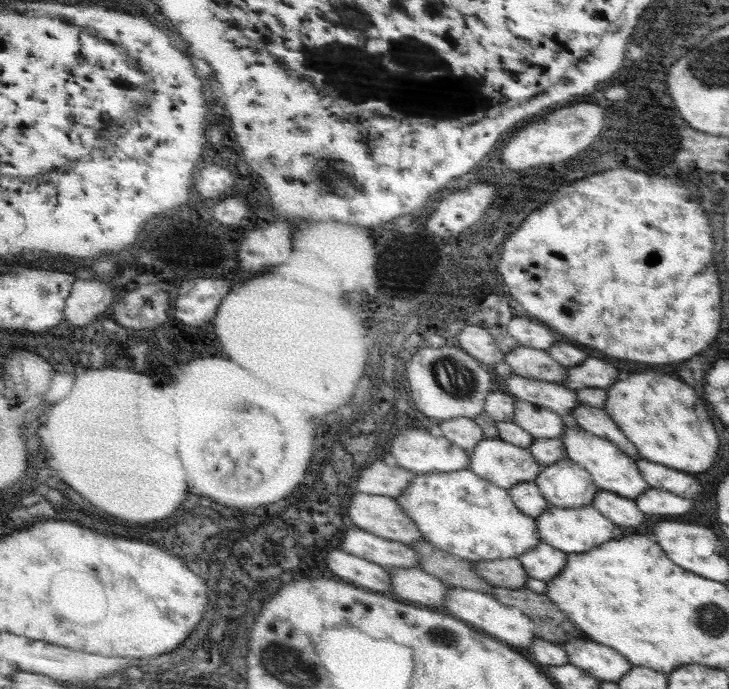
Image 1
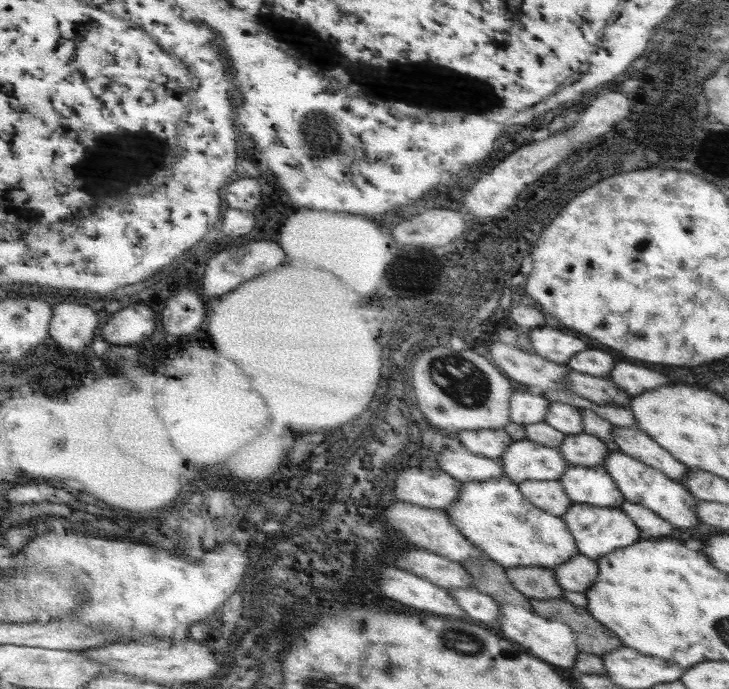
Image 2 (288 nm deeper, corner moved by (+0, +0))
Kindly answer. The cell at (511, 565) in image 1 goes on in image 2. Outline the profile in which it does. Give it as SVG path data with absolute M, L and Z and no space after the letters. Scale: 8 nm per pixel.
M519 566L505 568L505 576L511 582L511 586L527 598L551 600L563 596L563 588L555 582L551 570L537 566Z

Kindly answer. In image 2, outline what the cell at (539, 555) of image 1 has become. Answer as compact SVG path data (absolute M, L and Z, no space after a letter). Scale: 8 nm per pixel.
M573 554L567 558L567 562L551 568L555 582L569 592L585 592L597 576L597 566L595 560L583 556L583 554Z

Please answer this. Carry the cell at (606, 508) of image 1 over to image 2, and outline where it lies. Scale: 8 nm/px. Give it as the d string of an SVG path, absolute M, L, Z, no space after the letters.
M623 500L621 506L617 506L617 508L623 510L623 514L627 514L627 518L631 518L633 526L635 526L639 532L649 534L649 540L653 540L653 538L663 538L663 536L669 536L669 534L671 534L671 524L665 522L663 518L659 518L655 512L651 512L649 508L641 506L641 504Z

